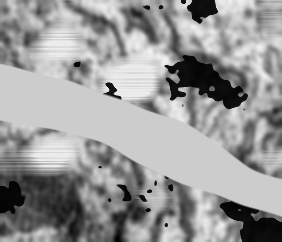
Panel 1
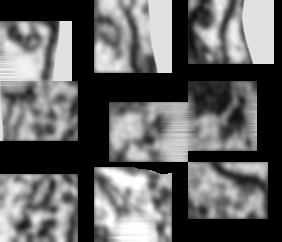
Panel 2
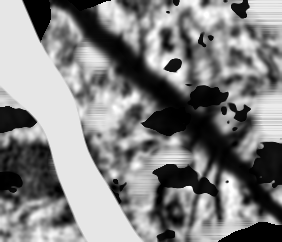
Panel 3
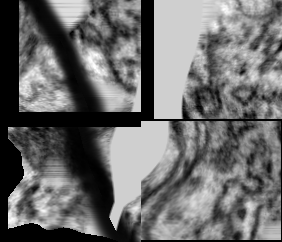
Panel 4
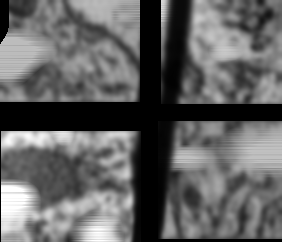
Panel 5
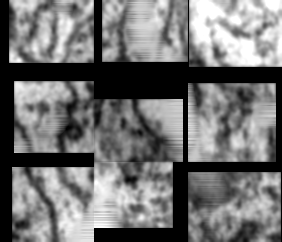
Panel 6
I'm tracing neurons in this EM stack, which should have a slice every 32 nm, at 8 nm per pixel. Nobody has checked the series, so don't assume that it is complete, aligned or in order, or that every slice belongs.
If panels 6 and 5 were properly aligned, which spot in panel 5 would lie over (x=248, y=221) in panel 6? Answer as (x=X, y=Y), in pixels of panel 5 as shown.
(x=82, y=215)

